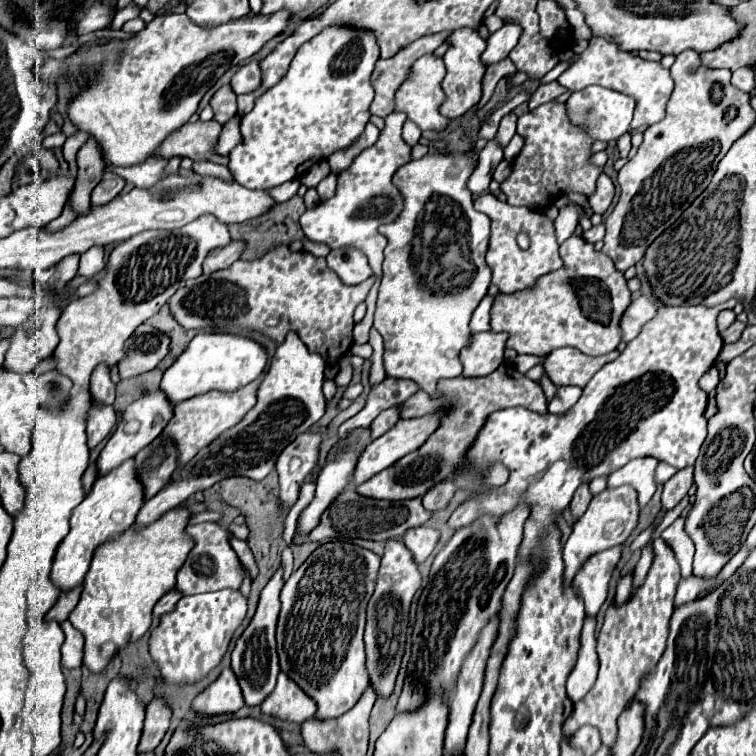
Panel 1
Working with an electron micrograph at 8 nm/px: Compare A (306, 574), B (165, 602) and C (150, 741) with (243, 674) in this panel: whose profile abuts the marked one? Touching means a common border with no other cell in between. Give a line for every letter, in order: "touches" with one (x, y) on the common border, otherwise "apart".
A: touches (276, 627)
B: apart
C: apart

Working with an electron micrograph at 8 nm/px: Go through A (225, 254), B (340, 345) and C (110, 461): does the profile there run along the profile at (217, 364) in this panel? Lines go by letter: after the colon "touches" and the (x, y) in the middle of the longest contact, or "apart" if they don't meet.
A: apart
B: touches (204, 330)
C: touches (166, 397)

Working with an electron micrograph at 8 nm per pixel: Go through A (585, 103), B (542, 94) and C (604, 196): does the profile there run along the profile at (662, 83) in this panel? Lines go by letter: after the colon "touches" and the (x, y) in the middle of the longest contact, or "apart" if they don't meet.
A: touches (614, 90)
B: touches (561, 84)
C: apart

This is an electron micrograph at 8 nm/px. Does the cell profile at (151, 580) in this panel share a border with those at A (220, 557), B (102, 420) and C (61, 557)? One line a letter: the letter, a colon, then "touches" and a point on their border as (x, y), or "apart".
A: touches (187, 554)
B: apart
C: touches (100, 545)

